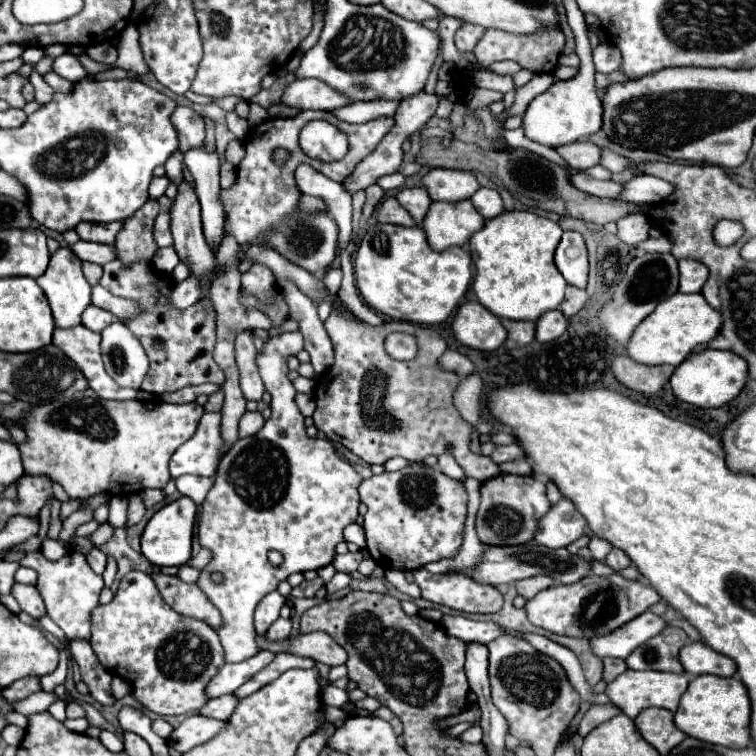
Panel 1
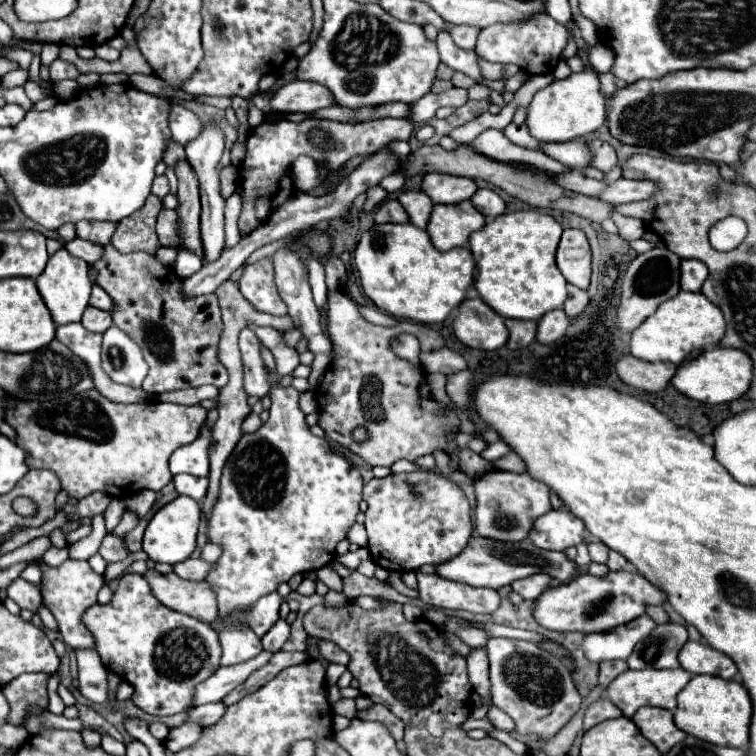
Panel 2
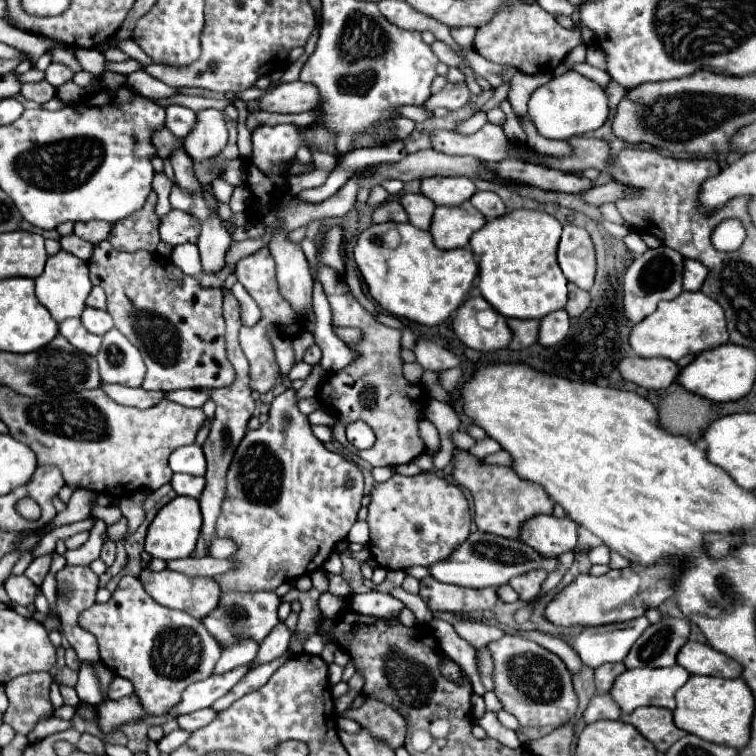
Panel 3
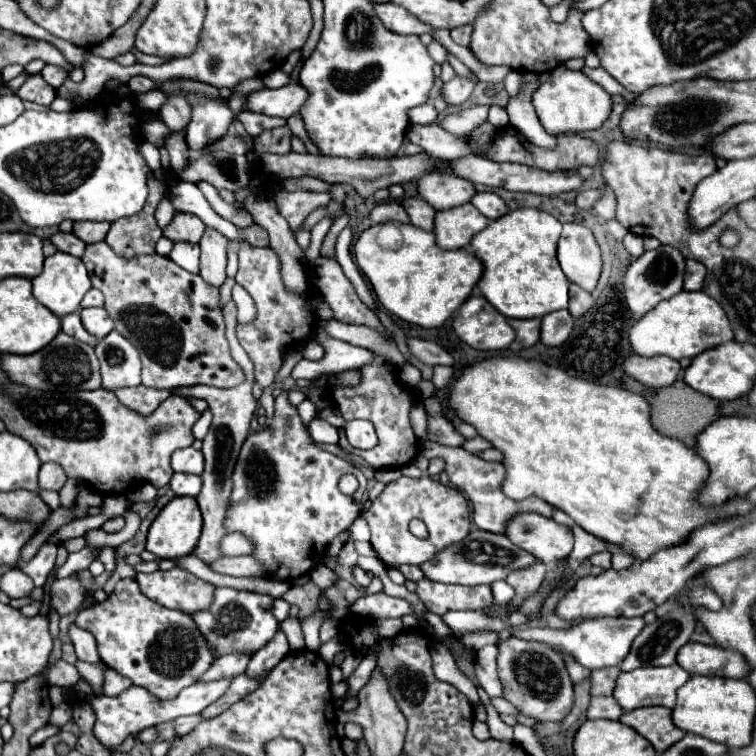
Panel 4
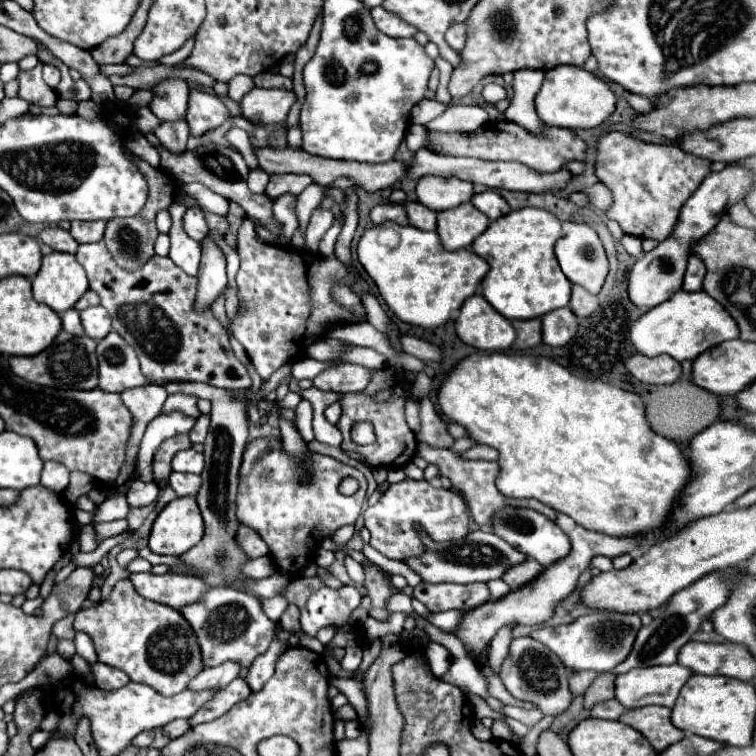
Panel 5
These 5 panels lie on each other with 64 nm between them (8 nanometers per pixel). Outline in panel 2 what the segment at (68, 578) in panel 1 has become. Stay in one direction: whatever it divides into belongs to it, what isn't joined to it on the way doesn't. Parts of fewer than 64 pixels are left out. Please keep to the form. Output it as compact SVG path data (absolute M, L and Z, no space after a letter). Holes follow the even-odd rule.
M66 560L62 566L52 568L42 562L42 598L44 604L50 608L58 622L58 630L62 634L62 640L72 648L94 648L94 636L84 628L82 614L96 604L96 594L104 586L104 580L100 574L96 574L88 562L82 560Z

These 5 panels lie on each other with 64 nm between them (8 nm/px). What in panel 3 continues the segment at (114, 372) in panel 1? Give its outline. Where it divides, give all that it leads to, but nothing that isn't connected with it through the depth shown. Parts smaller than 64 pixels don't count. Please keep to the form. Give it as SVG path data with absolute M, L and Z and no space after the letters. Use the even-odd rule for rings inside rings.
M116 328L104 334L96 360L100 364L100 376L104 384L140 386L144 380L146 368L138 348L132 346Z

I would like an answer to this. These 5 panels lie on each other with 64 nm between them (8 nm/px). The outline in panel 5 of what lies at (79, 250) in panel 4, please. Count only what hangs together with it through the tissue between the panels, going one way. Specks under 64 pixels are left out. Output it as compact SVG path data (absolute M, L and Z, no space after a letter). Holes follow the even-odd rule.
M48 226L44 228L36 238L40 238L42 244L48 244L52 250L56 252L68 252L68 254L74 254L76 248L78 248L78 242L70 236L70 232L58 228L58 226Z

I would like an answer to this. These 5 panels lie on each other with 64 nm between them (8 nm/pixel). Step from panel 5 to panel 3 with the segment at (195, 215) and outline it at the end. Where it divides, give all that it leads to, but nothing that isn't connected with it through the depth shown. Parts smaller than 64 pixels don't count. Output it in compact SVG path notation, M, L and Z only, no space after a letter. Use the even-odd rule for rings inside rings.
M172 210L160 222L160 238L172 246L186 242L196 244L198 236L200 236L200 220L182 210Z

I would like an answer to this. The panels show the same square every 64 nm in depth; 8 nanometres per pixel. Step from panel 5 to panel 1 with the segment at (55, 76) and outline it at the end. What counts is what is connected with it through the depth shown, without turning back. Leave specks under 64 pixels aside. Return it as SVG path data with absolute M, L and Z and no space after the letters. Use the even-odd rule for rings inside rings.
M62 54L62 56L58 56L56 60L54 60L54 64L52 64L52 70L58 74L58 76L62 76L62 78L66 78L66 80L72 80L72 82L80 82L84 76L86 76L86 70L80 66L80 62L74 58L74 56L70 56L70 54Z

